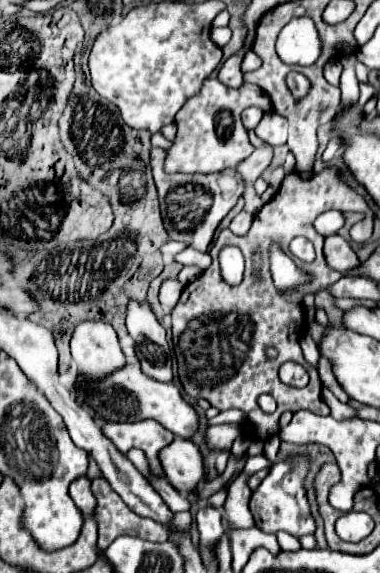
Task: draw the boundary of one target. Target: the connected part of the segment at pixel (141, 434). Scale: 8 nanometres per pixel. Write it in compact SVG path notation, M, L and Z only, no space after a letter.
M92 413L92 417L100 423L102 433L112 441L112 445L122 455L126 455L130 449L142 449L148 459L150 473L154 477L164 479L164 469L160 465L158 455L160 449L164 449L164 445L170 445L174 441L172 433L168 433L158 421L152 419L136 423L114 423L114 421L104 421L100 413Z

